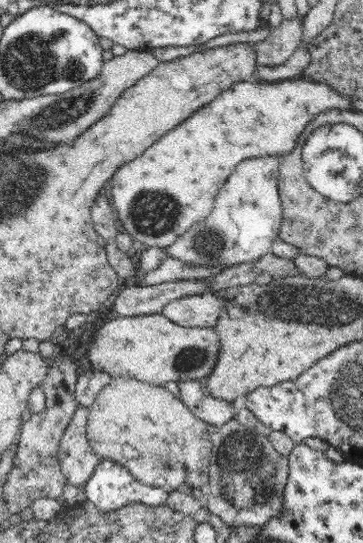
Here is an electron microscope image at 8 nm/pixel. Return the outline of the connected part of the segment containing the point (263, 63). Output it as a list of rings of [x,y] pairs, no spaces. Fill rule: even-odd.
[[[299,19],[285,20],[263,43],[256,44],[257,66],[276,69],[298,50],[303,35]]]

